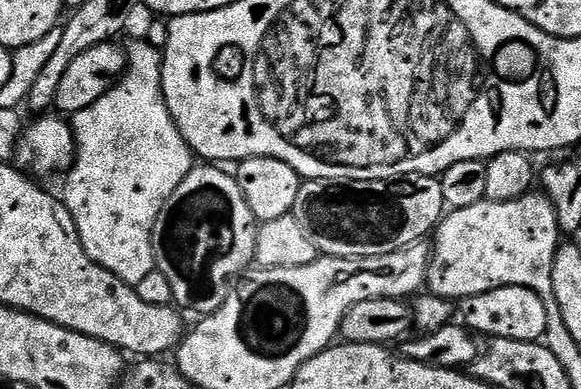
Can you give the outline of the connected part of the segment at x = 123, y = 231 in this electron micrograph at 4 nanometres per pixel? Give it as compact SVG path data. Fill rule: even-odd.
M140 39L127 46L126 56L128 68L113 89L106 91L106 95L90 107L71 114L70 124L76 137L76 160L67 170L68 182L64 185L62 200L74 219L74 227L86 255L90 255L96 265L135 287L156 268L152 250L154 223L158 223L158 215L166 199L170 199L170 195L178 191L178 183L190 175L194 154L166 107L162 91L164 62L161 50Z

